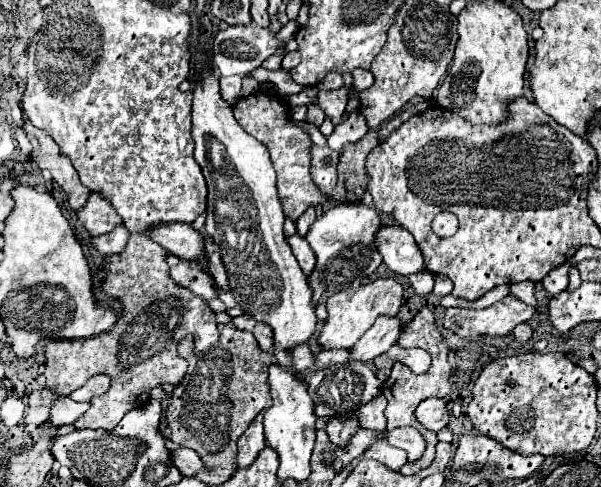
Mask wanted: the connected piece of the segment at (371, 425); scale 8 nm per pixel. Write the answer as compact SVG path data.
M376 396L374 400L370 400L366 406L360 406L354 410L354 418L358 420L358 424L362 428L374 430L378 436L382 436L382 432L386 430L386 416L384 416L384 408L386 408L386 398Z

